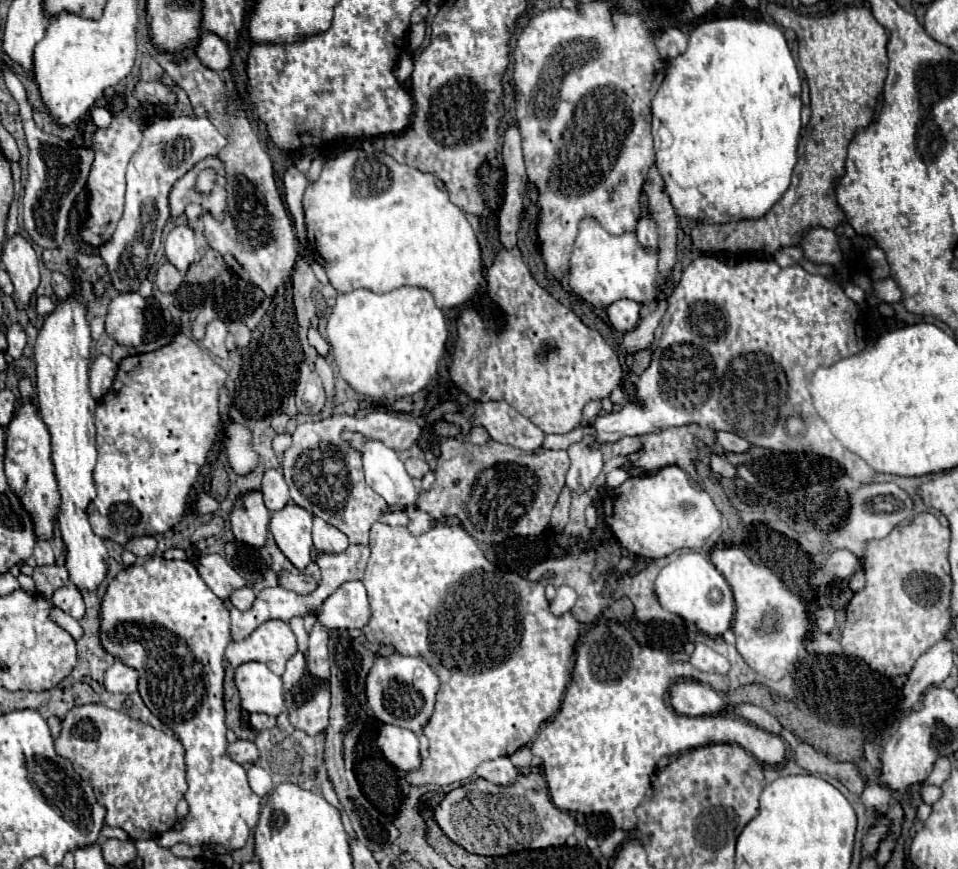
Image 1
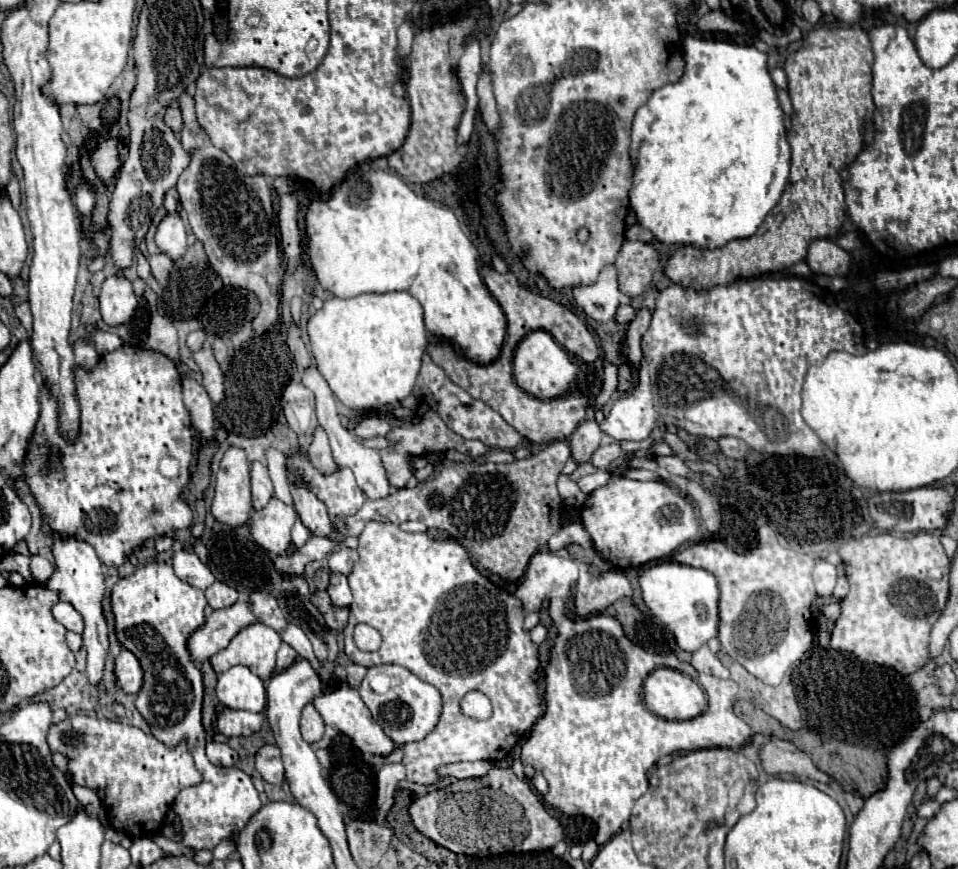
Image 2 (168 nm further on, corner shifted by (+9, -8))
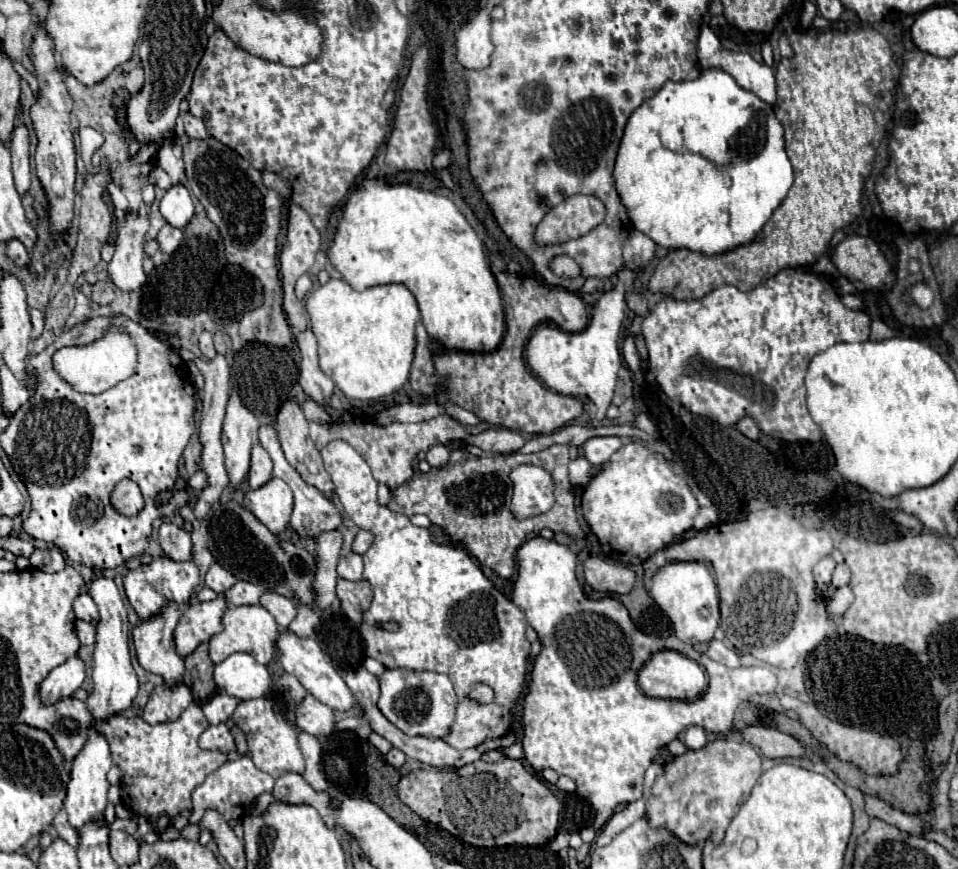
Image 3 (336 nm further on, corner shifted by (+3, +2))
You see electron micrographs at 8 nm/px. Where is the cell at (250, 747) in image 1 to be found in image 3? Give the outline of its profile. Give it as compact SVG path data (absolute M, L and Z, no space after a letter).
M220 723L220 725L210 725L202 735L200 735L200 747L208 751L220 751L220 753L232 753L236 751L234 737L230 729Z

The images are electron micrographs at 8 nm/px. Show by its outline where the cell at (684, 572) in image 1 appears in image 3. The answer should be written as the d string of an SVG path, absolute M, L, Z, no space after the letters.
M676 561L654 571L650 577L650 597L670 617L678 639L688 643L706 643L714 637L720 623L718 587L708 563L700 561Z

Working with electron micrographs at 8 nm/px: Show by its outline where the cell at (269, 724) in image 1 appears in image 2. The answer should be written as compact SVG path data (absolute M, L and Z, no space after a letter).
M222 709L216 715L216 723L214 725L226 737L234 737L234 735L252 735L252 733L260 731L262 721L264 721L264 715L260 715L260 713Z

